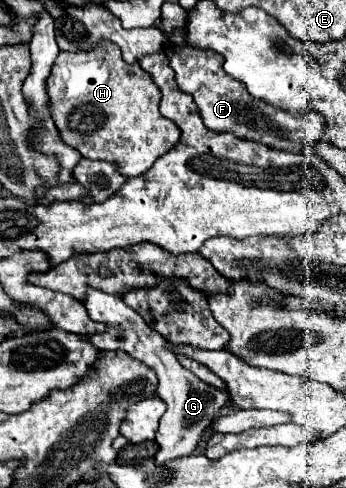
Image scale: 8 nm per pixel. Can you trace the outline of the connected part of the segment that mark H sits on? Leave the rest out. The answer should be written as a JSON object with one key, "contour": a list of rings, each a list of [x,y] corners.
{"contour":[[[98,43],[98,47],[94,47],[92,51],[60,51],[56,63],[52,65],[52,75],[46,79],[46,91],[50,99],[52,119],[56,121],[56,127],[60,127],[64,143],[76,147],[86,159],[118,163],[120,173],[126,177],[146,173],[158,157],[166,155],[180,141],[180,129],[160,115],[160,89],[156,87],[156,83],[146,71],[140,69],[138,63],[124,63],[120,49],[112,43]]]}

